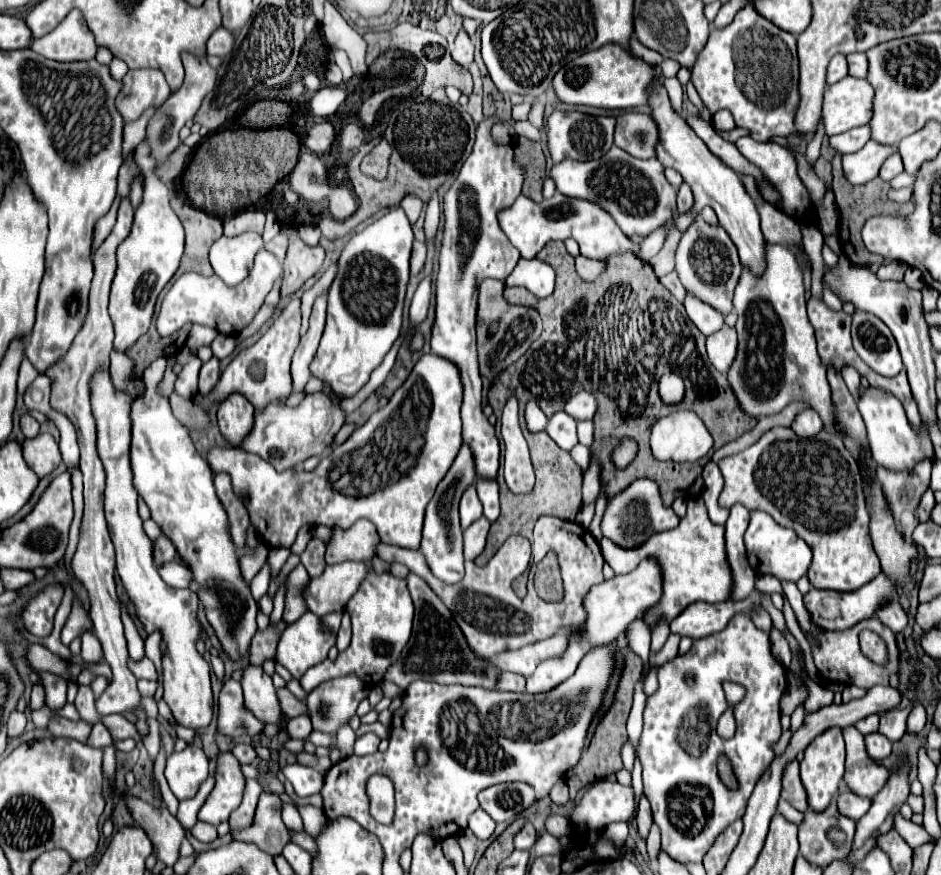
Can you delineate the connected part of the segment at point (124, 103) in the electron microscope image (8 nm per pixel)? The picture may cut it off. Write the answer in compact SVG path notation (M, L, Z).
M129 69L123 85L117 109L125 121L139 119L147 107L159 107L169 97L169 85L159 69Z

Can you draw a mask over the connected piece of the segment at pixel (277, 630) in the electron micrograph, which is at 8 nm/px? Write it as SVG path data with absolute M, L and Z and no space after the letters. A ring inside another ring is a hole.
M281 619L277 625L271 625L265 631L257 631L253 641L251 641L251 649L249 649L249 665L263 665L263 661L273 659L275 657L275 649L281 637L281 631L287 627L287 623Z

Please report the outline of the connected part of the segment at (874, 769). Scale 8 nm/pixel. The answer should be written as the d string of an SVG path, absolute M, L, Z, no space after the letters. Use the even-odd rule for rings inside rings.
M854 725L843 729L843 737L847 743L847 761L845 761L843 783L855 795L871 799L885 785L889 771L881 763L871 761L871 757L865 751L865 737Z

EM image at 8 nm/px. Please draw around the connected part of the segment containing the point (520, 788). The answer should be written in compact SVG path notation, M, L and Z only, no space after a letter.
M527 783L491 785L479 793L479 805L495 823L511 821L535 801L535 793Z

